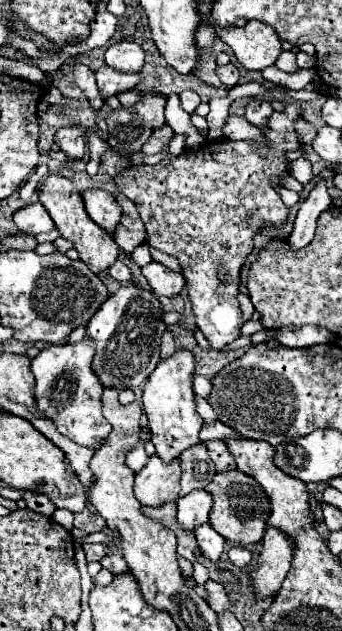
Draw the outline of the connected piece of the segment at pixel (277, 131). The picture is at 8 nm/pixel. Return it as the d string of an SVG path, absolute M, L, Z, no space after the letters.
M293 104L285 106L283 112L273 112L273 116L269 118L269 130L265 130L265 136L271 142L269 150L259 148L255 142L249 140L233 142L221 138L215 142L207 142L205 146L201 146L201 150L185 150L177 158L171 158L171 162L159 162L155 166L131 166L115 176L117 190L133 200L141 214L141 220L147 228L147 244L155 250L175 256L181 262L183 276L189 286L189 298L193 302L197 328L205 334L207 342L215 350L225 350L227 344L237 340L241 334L241 326L245 324L237 302L239 268L253 250L251 240L255 232L263 226L263 222L281 226L287 220L289 208L281 202L273 184L279 184L279 176L287 172L285 152L299 150L299 136L293 130L293 120L299 114L301 110Z

